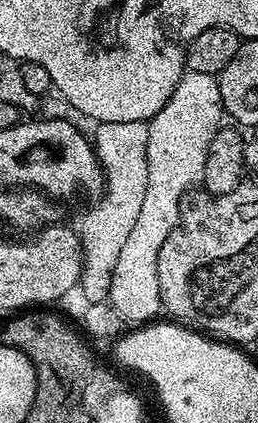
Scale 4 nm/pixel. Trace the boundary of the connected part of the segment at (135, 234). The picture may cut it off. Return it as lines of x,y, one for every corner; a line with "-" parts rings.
187,71
182,74
168,103
164,103
148,123
148,191
144,191
140,216
124,247
120,247
120,259
116,259
116,271
112,271
108,298
110,305
120,311
123,322
150,323
157,318
154,317
157,313
163,312
158,274
160,249
178,226
184,198
201,182
209,144
223,121
217,77

